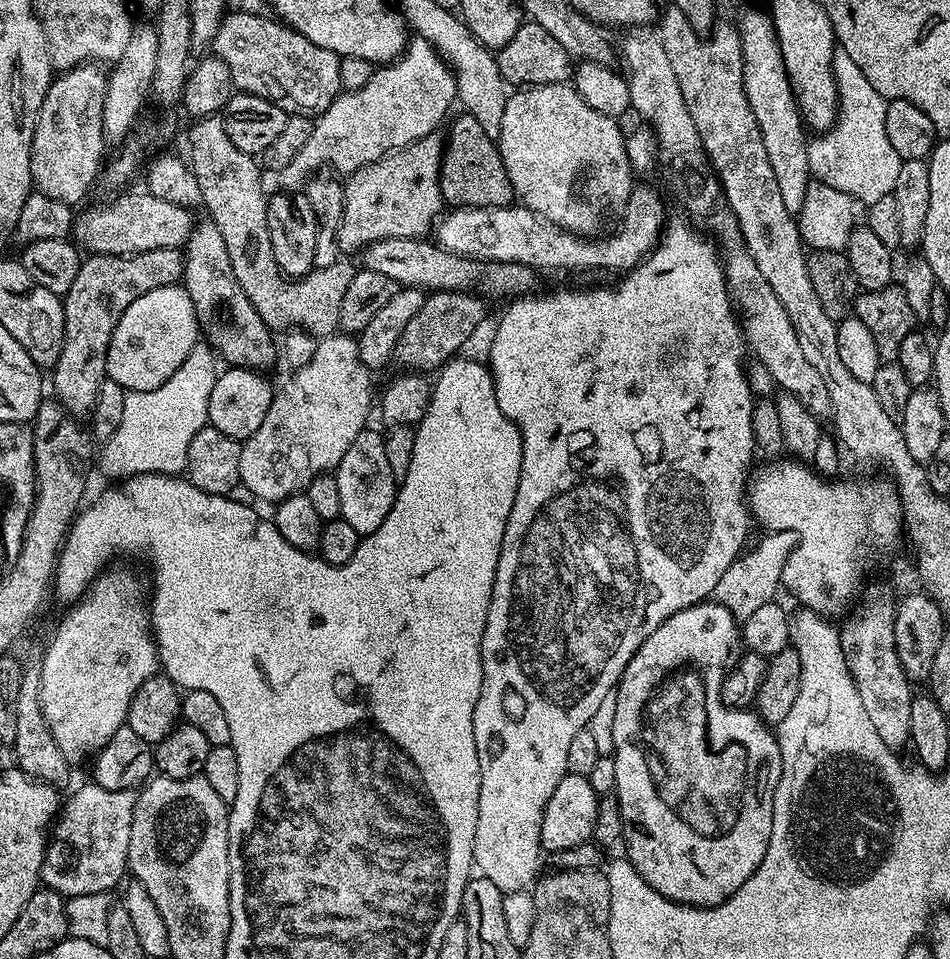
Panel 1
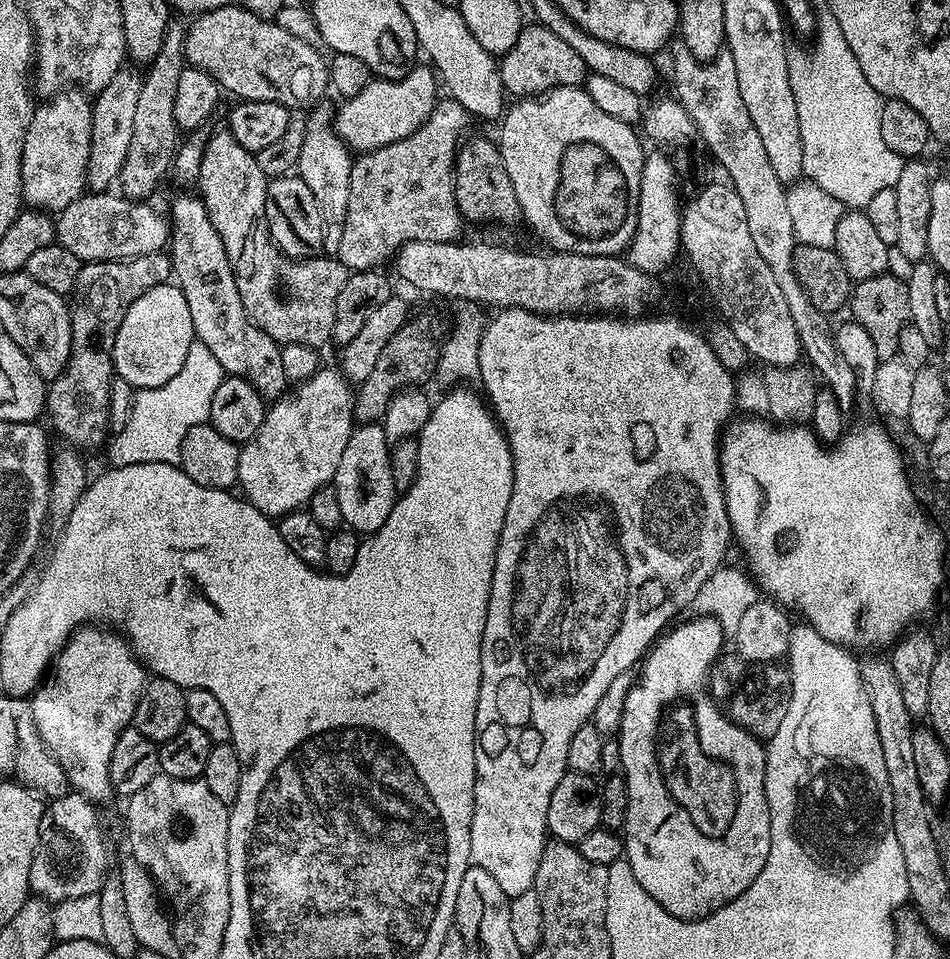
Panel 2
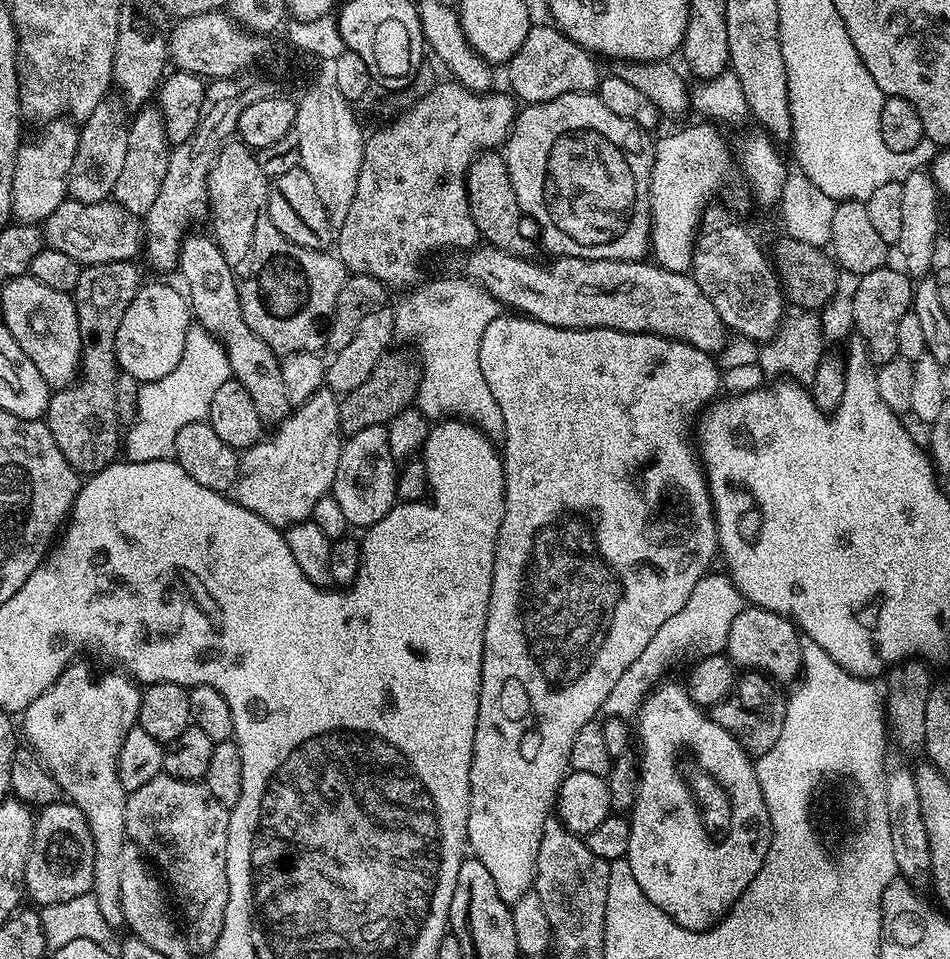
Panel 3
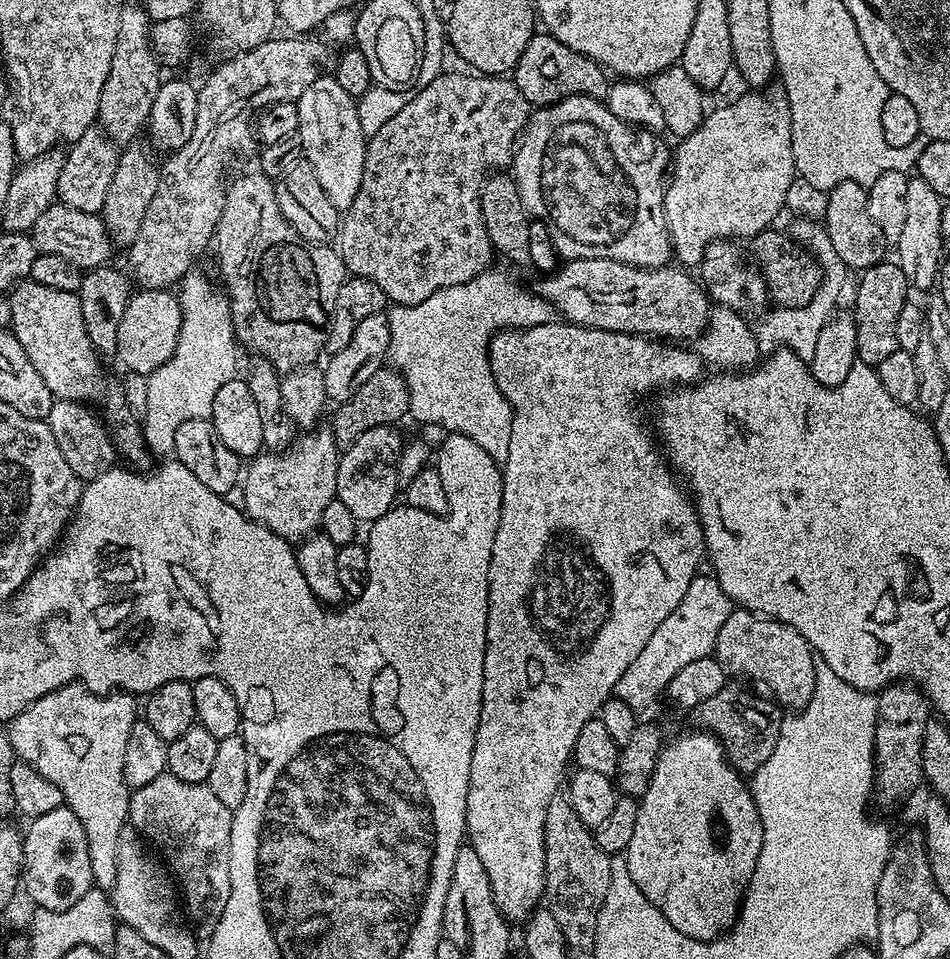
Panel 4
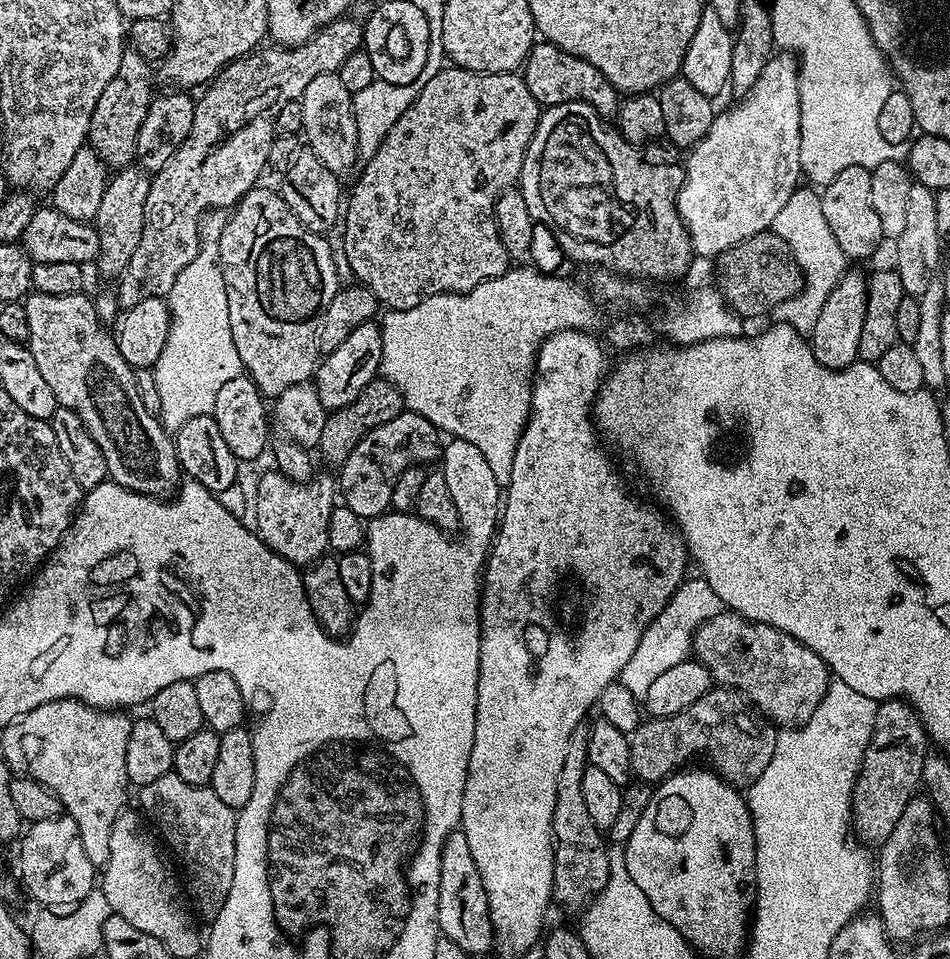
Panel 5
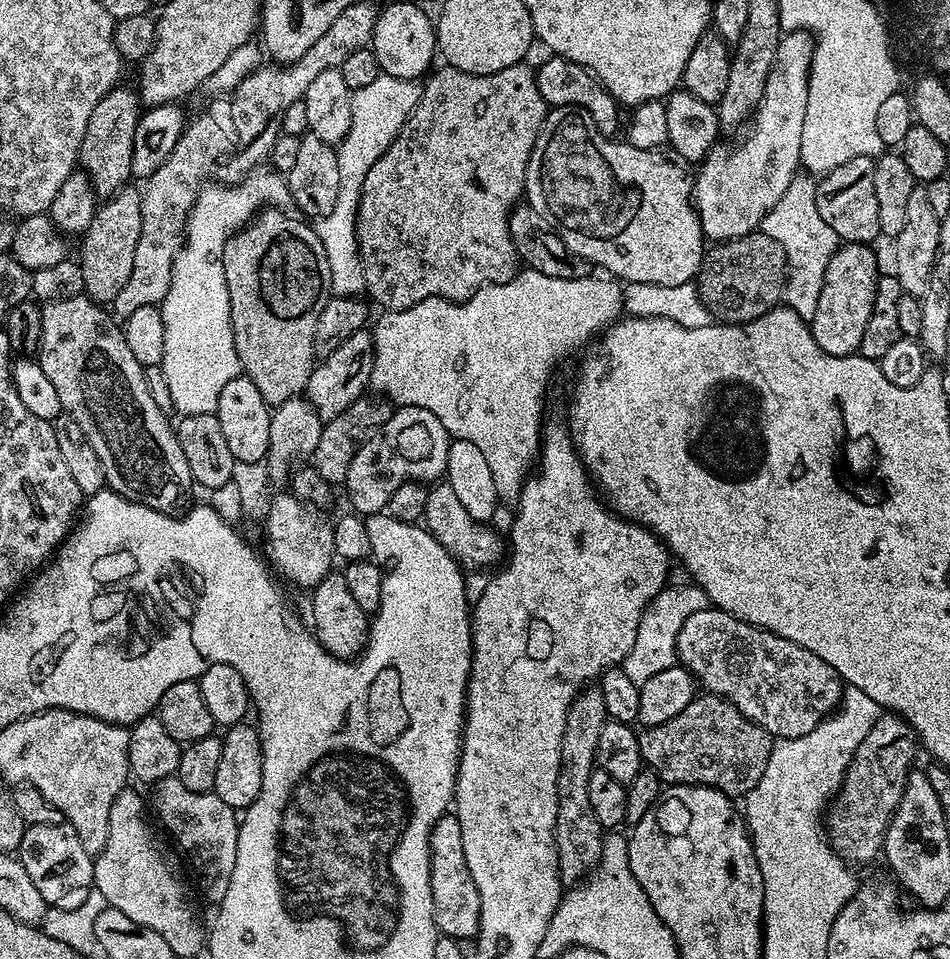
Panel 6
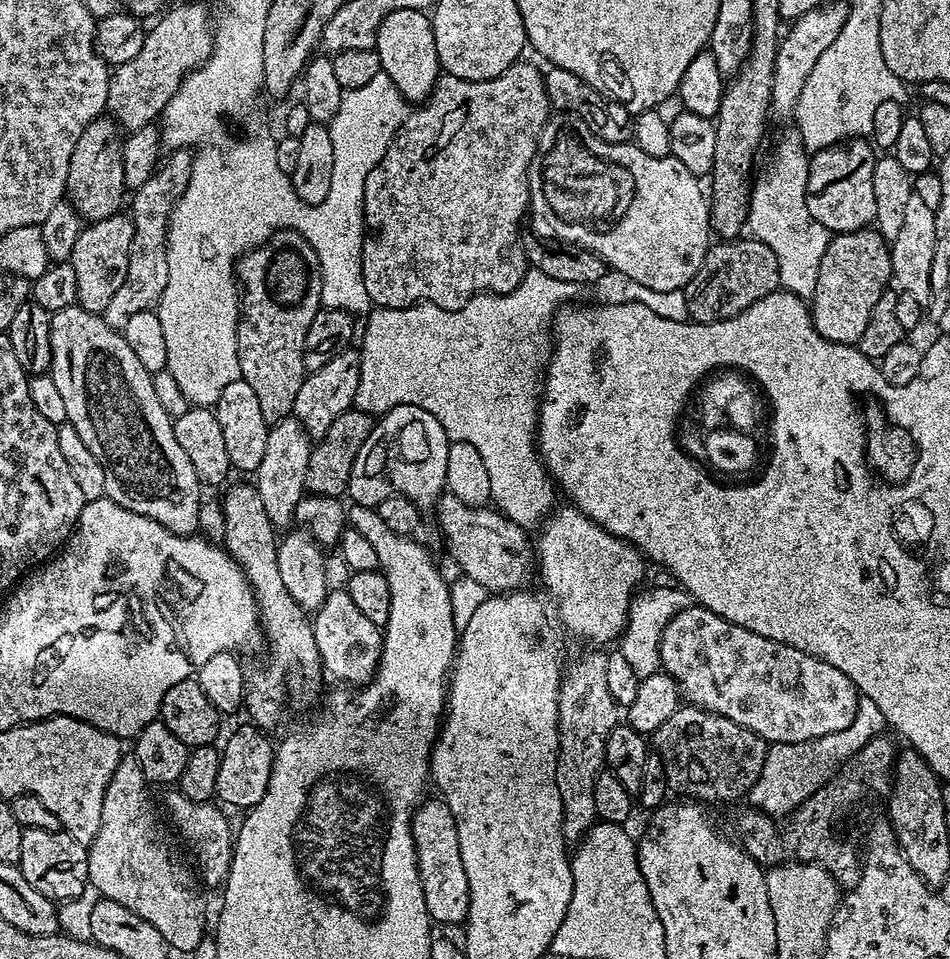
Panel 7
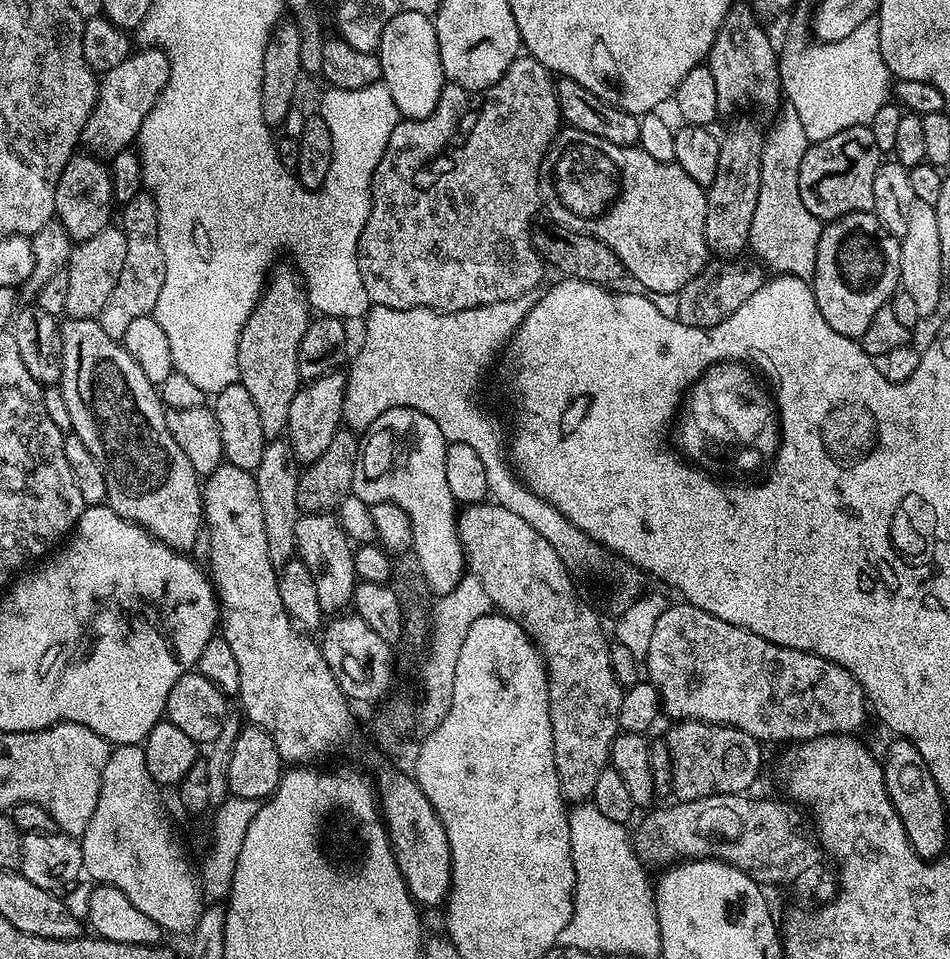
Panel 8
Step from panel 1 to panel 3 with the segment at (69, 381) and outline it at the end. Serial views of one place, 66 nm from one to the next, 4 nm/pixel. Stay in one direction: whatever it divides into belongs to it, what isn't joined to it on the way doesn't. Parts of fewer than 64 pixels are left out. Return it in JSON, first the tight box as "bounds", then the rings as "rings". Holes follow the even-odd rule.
{"bounds":[46,260,142,474],"rings":[[[119,260],[105,264],[90,264],[80,269],[78,286],[74,293],[80,335],[80,371],[78,378],[68,387],[53,391],[49,395],[46,413],[46,423],[50,434],[54,434],[54,442],[58,442],[58,450],[62,450],[68,465],[80,474],[101,472],[106,466],[117,463],[122,452],[122,428],[120,432],[120,420],[116,417],[116,335],[126,306],[134,302],[138,290],[142,287],[138,265],[139,263],[131,260]]]}

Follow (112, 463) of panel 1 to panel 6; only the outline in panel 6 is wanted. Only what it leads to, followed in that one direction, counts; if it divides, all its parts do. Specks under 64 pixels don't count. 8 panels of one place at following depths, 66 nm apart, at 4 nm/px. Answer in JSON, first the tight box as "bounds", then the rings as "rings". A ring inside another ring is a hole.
{"bounds":[158,170,285,417],"rings":[[[264,170],[253,171],[238,184],[226,185],[212,182],[201,188],[188,215],[188,222],[184,225],[184,245],[172,267],[170,290],[166,290],[166,298],[158,305],[166,330],[164,357],[160,360],[159,367],[164,370],[166,386],[170,386],[172,407],[177,413],[180,411],[181,417],[207,412],[215,413],[222,386],[226,386],[226,382],[230,382],[242,372],[232,333],[230,294],[226,290],[223,258],[224,247],[229,238],[257,215],[261,205],[267,202],[272,206],[280,206],[280,187],[285,181],[278,178],[275,171],[260,171]]]}

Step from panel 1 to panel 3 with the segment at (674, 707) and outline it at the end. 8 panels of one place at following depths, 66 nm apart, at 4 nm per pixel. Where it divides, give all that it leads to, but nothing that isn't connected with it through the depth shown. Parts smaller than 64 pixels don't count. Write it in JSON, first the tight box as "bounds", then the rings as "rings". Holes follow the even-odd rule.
{"bounds":[627,683,772,932],"rings":[[[657,683],[655,688],[648,693],[641,702],[634,719],[634,740],[640,743],[640,756],[638,755],[638,783],[636,785],[636,801],[630,809],[630,850],[627,854],[627,862],[634,874],[634,882],[642,886],[642,894],[654,902],[665,912],[675,924],[682,926],[691,932],[706,932],[724,919],[724,913],[738,902],[738,898],[754,882],[758,870],[762,870],[762,862],[768,853],[768,847],[772,841],[772,827],[770,826],[770,814],[766,810],[766,802],[762,798],[762,786],[758,786],[756,766],[753,757],[735,740],[730,733],[722,730],[718,722],[714,722],[711,715],[706,714],[705,709],[699,708],[690,698],[687,687],[683,683],[666,684]]]}

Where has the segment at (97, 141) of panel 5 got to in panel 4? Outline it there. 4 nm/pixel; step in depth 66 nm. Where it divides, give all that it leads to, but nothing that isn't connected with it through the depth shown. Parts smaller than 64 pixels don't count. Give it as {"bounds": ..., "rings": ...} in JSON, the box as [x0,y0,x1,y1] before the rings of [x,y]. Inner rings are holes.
{"bounds":[99,3,162,146],"rings":[[[125,3],[118,18],[118,46],[114,46],[114,62],[110,62],[110,74],[106,74],[106,86],[102,86],[99,127],[117,146],[127,146],[145,131],[154,98],[162,83],[162,65],[152,52],[148,37],[150,21],[148,13],[139,3]]]}

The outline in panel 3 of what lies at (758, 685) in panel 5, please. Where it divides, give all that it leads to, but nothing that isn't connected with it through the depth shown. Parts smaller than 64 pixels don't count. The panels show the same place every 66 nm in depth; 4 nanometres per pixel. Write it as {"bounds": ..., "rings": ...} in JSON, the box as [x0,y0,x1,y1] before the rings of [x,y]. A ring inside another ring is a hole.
{"bounds":[726,606,804,686],"rings":[[[745,606],[731,623],[726,655],[737,669],[763,672],[784,686],[799,677],[804,663],[802,636],[795,623],[789,617],[755,606]]]}

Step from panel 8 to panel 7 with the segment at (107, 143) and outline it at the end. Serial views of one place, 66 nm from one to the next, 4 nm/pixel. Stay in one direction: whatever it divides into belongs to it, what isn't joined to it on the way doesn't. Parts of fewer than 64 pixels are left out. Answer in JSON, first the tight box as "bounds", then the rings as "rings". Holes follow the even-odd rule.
{"bounds":[107,4,214,132],"rings":[[[176,4],[171,8],[172,5],[155,21],[153,28],[145,31],[144,45],[137,56],[130,58],[130,62],[115,65],[108,77],[107,111],[128,132],[156,124],[188,73],[195,72],[212,56],[214,28],[207,10],[200,4]]]}

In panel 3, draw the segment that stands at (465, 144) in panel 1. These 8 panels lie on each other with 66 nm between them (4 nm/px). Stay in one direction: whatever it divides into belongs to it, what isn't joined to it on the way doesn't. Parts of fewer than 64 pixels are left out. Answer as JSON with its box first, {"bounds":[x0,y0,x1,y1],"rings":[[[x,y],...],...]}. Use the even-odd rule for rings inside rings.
{"bounds":[464,151,524,256],"rings":[[[499,151],[481,152],[468,167],[468,177],[464,180],[468,191],[468,209],[470,218],[476,229],[480,231],[480,240],[491,247],[513,252],[516,256],[524,256],[524,232],[520,229],[522,213],[520,203],[514,194],[514,186],[510,182],[508,167]]]}

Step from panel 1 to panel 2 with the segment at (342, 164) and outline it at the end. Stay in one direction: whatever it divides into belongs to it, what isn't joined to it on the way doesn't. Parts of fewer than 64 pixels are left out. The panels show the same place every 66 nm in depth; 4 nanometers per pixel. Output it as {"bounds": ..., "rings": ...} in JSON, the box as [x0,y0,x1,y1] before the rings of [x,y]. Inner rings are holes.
{"bounds":[334,66,438,153],"rings":[[[413,66],[397,80],[374,78],[362,94],[354,94],[354,98],[343,101],[341,108],[335,109],[334,129],[353,153],[373,152],[390,142],[405,140],[430,118],[438,99],[438,76],[431,67],[420,67]]]}

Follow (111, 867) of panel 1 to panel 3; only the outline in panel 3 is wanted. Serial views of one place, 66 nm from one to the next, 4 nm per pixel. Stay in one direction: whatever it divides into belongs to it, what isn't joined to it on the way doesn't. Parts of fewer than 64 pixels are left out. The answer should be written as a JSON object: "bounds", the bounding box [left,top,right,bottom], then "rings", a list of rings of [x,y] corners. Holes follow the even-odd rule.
{"bounds":[24,802,94,906],"rings":[[[57,802],[55,804],[47,804],[45,808],[39,809],[38,815],[34,820],[32,829],[32,845],[28,851],[28,861],[26,862],[26,870],[24,871],[24,891],[27,899],[32,899],[31,903],[36,906],[45,904],[57,904],[58,902],[70,902],[70,898],[78,898],[91,893],[92,883],[94,882],[94,838],[90,826],[86,822],[86,818],[82,814],[82,810],[78,810],[78,806],[74,806],[71,802]]]}

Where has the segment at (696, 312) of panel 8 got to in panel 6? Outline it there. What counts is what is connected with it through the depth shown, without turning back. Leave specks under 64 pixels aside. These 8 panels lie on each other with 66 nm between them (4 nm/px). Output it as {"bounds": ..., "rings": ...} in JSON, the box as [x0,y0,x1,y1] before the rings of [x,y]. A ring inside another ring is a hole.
{"bounds":[698,230,788,324],"rings":[[[761,230],[711,245],[698,273],[700,297],[709,313],[726,324],[749,324],[781,303],[788,266],[782,246]]]}

